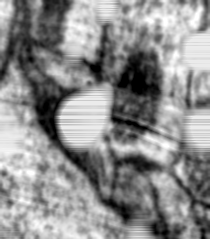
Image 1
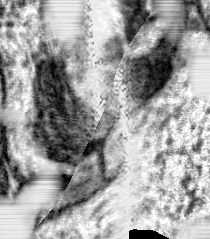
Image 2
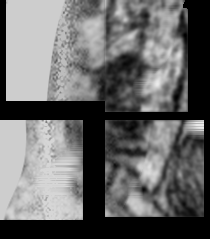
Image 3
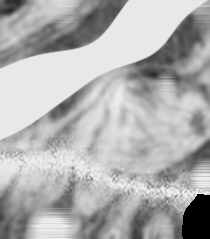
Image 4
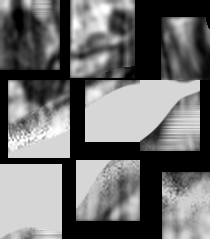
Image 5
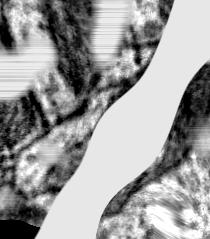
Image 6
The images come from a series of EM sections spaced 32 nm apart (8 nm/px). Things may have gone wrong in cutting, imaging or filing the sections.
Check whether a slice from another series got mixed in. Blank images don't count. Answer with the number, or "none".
4

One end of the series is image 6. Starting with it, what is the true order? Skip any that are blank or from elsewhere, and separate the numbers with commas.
6, 5, 3, 2, 1

